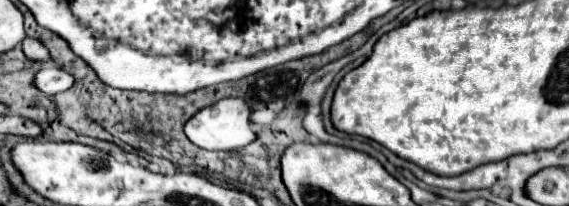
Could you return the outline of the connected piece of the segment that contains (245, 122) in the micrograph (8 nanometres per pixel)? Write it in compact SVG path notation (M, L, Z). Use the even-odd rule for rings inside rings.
M222 99L214 105L198 111L192 119L188 119L188 123L184 125L184 133L194 145L198 145L202 149L234 151L256 139L256 133L252 131L252 123L248 117L250 117L250 107L246 105L244 99Z

